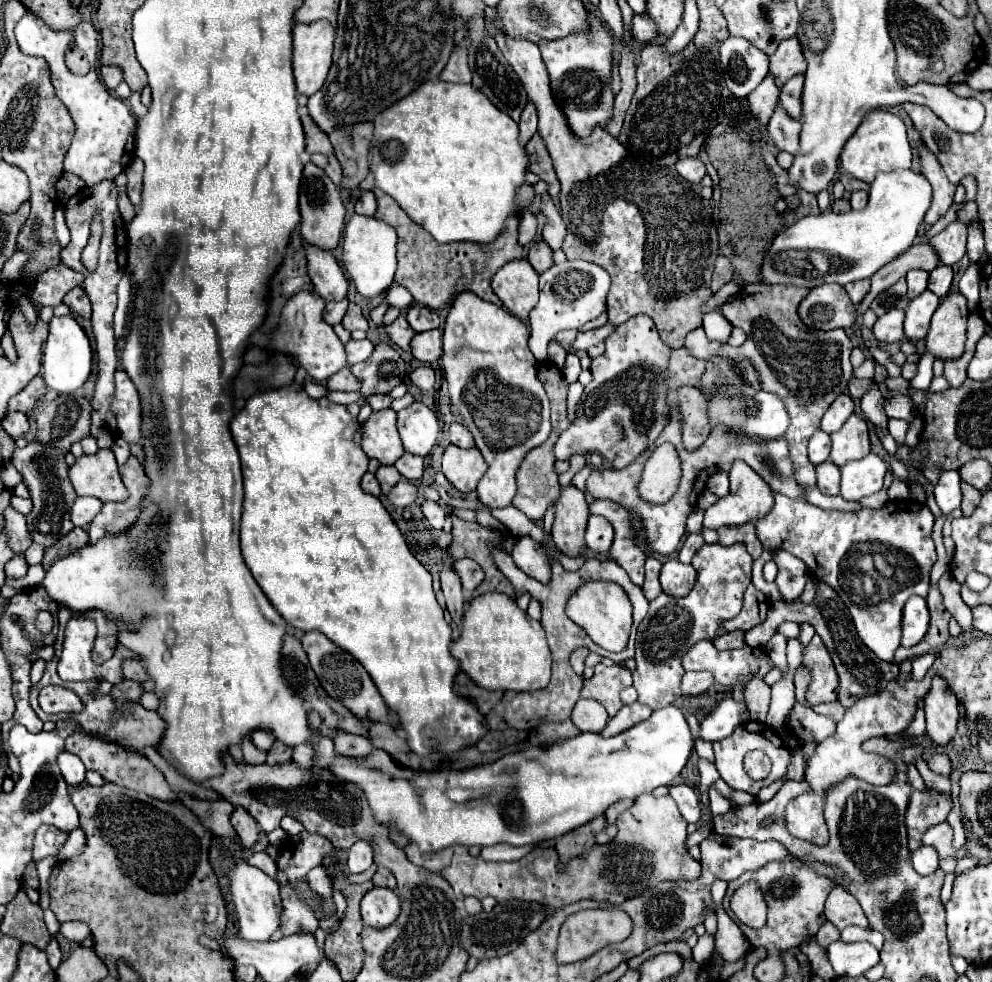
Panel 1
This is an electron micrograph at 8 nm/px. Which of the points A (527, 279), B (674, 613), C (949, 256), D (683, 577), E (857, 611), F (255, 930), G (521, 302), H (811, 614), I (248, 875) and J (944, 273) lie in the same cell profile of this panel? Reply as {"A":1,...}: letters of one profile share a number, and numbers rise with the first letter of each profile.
{"A":1,"B":2,"C":3,"D":4,"E":5,"F":6,"G":1,"H":7,"I":6,"J":8}

